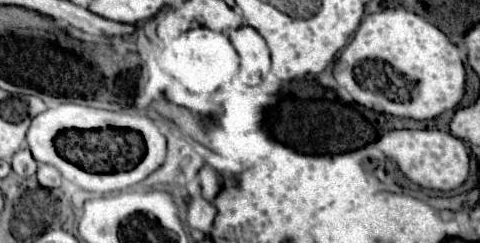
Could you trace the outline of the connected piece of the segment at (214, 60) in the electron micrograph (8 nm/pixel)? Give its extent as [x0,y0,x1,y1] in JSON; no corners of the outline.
[162,27,240,91]

